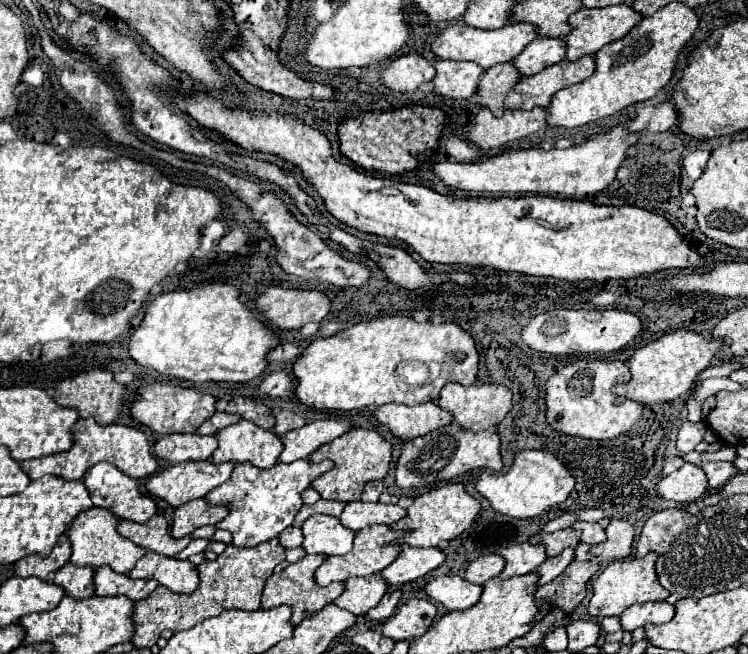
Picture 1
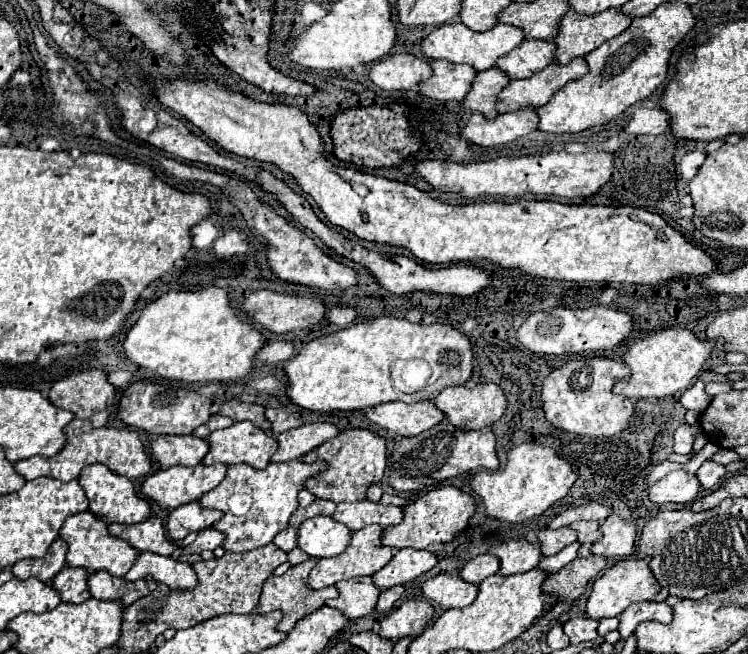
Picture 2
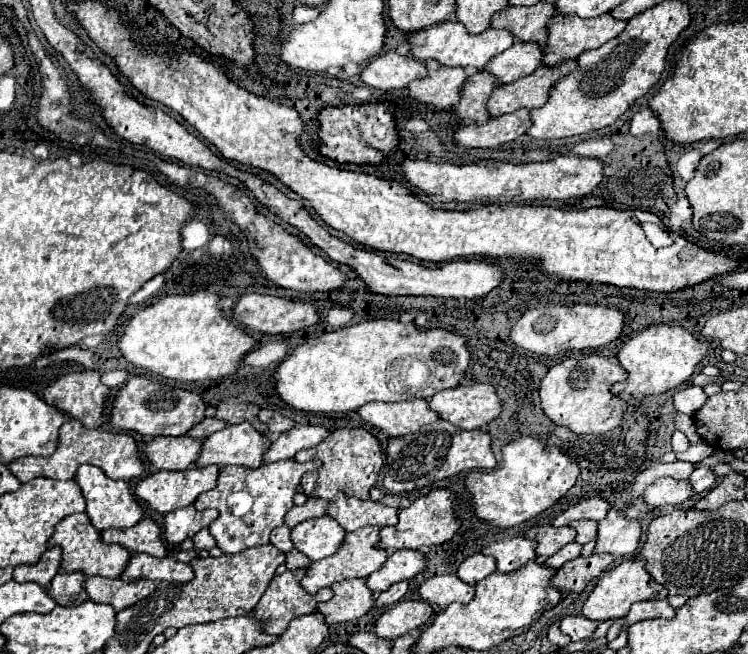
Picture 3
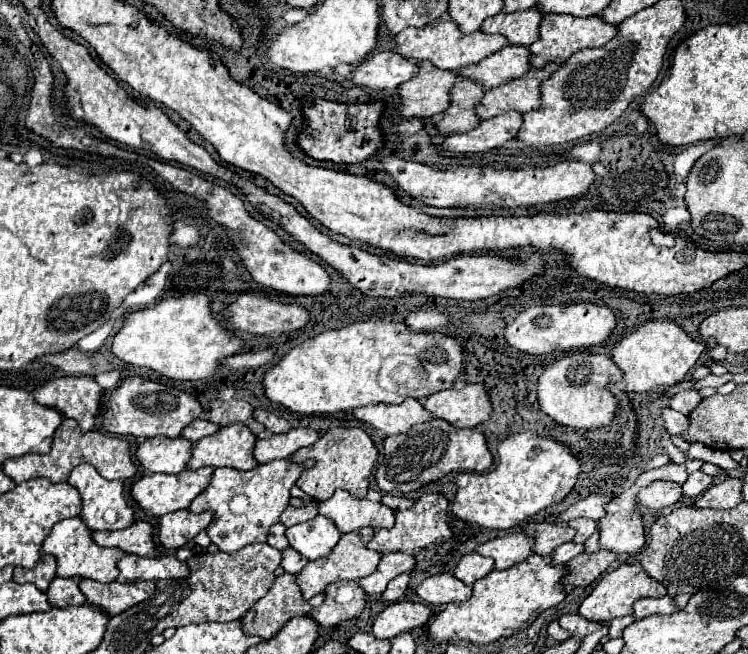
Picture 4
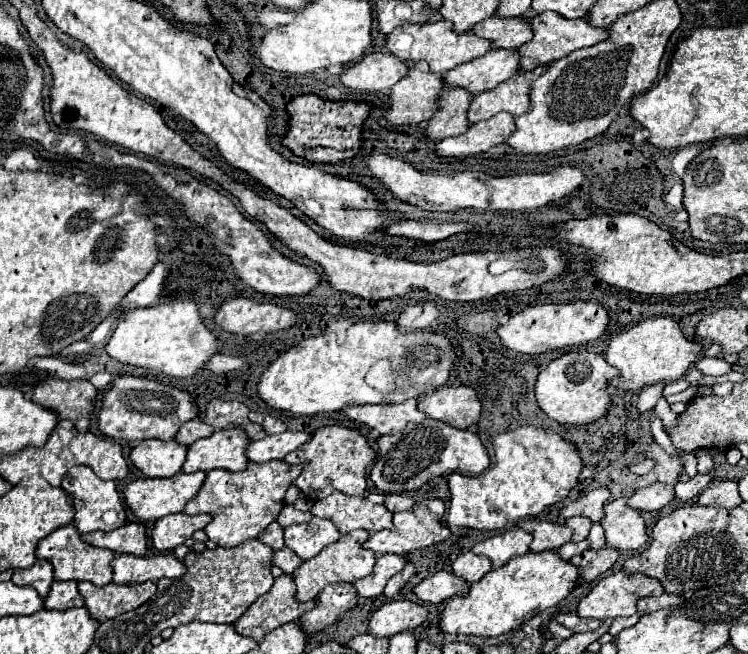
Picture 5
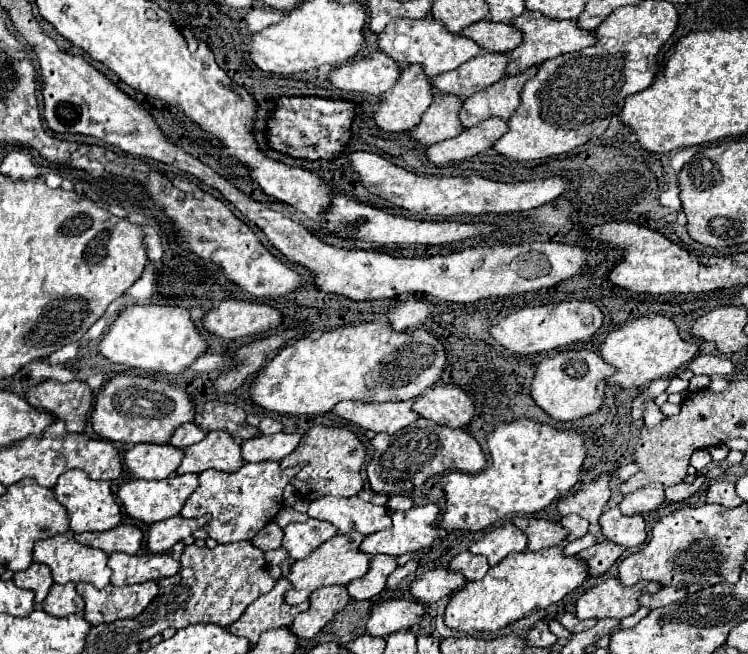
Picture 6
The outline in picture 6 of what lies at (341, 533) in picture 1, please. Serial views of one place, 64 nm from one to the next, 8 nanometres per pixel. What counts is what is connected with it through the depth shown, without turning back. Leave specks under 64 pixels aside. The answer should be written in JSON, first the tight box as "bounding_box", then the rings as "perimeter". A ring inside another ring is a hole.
{"bounding_box":[282,518,338,560],"perimeter":[[[310,518],[304,524],[288,524],[284,528],[282,548],[288,552],[290,558],[302,560],[314,548],[318,548],[320,544],[324,544],[326,540],[330,540],[336,534],[338,534],[338,530],[336,530],[334,524]]]}

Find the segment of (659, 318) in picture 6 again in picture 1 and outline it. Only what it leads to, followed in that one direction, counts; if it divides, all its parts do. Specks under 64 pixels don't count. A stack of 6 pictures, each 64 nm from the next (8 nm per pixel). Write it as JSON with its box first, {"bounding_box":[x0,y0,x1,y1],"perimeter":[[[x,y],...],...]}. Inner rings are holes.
{"bounding_box":[614,330,722,404],"perimeter":[[[672,330],[658,340],[640,346],[628,360],[632,378],[628,384],[618,384],[614,392],[618,396],[630,398],[638,404],[648,402],[670,402],[680,396],[686,396],[692,390],[692,382],[696,376],[708,368],[712,356],[722,346],[720,340],[704,340],[700,334],[690,330]]]}

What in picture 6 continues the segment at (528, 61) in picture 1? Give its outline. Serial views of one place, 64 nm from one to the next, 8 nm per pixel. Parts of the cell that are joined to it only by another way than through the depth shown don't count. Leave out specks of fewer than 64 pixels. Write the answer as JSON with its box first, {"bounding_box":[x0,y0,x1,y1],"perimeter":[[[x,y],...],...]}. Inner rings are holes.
{"bounding_box":[430,52,508,98],"perimeter":[[[480,52],[476,58],[464,62],[460,68],[444,72],[432,78],[430,82],[432,88],[440,94],[454,94],[466,98],[500,80],[504,76],[506,62],[508,62],[506,54]]]}

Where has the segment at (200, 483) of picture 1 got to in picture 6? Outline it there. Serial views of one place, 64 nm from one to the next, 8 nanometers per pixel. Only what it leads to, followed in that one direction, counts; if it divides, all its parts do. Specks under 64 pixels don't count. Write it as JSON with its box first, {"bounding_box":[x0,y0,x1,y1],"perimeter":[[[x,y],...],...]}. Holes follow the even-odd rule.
{"bounding_box":[118,474,198,524],"perimeter":[[[172,474],[172,476],[168,476],[164,480],[156,480],[156,482],[130,480],[118,488],[118,500],[122,502],[122,506],[130,518],[140,520],[144,524],[154,524],[154,522],[176,516],[182,510],[184,502],[190,498],[190,494],[196,490],[196,486],[198,486],[196,474],[182,474],[182,476]]]}

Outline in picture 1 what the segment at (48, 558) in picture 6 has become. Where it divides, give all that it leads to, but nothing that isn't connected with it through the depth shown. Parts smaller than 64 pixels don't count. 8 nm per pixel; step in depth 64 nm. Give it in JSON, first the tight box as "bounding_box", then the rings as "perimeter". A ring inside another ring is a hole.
{"bounding_box":[66,508,148,574],"perimeter":[[[90,508],[90,510],[80,512],[80,514],[72,520],[72,524],[66,528],[66,536],[68,536],[70,544],[72,544],[70,562],[76,564],[76,566],[92,566],[92,568],[98,568],[98,566],[108,564],[114,572],[118,572],[118,574],[128,574],[128,572],[134,568],[134,564],[136,564],[136,562],[144,556],[144,552],[148,552],[148,550],[136,546],[136,544],[130,542],[130,540],[124,540],[124,536],[120,536],[120,534],[116,532],[116,524],[118,524],[118,522],[120,522],[120,520],[118,520],[112,512],[108,512],[108,510],[104,510],[104,508]]]}

